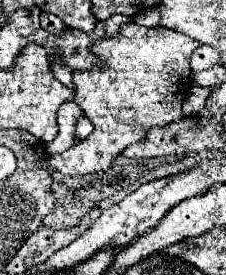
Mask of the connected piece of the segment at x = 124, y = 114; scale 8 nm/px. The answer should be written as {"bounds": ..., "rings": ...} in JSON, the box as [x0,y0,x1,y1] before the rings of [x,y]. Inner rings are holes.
{"bounds":[48,23,200,213],"rings":[[[124,23],[116,37],[100,39],[92,45],[92,53],[98,57],[98,63],[90,71],[72,71],[72,81],[76,89],[76,105],[92,121],[94,131],[82,141],[72,145],[68,151],[48,159],[48,169],[52,177],[70,177],[70,213],[76,213],[76,207],[82,209],[82,201],[102,203],[102,199],[122,199],[132,193],[134,187],[134,163],[122,157],[122,151],[132,145],[132,137],[144,137],[146,129],[152,125],[166,127],[174,121],[180,121],[182,101],[190,89],[190,55],[200,47],[198,41],[164,27],[140,27],[136,23]]]}

